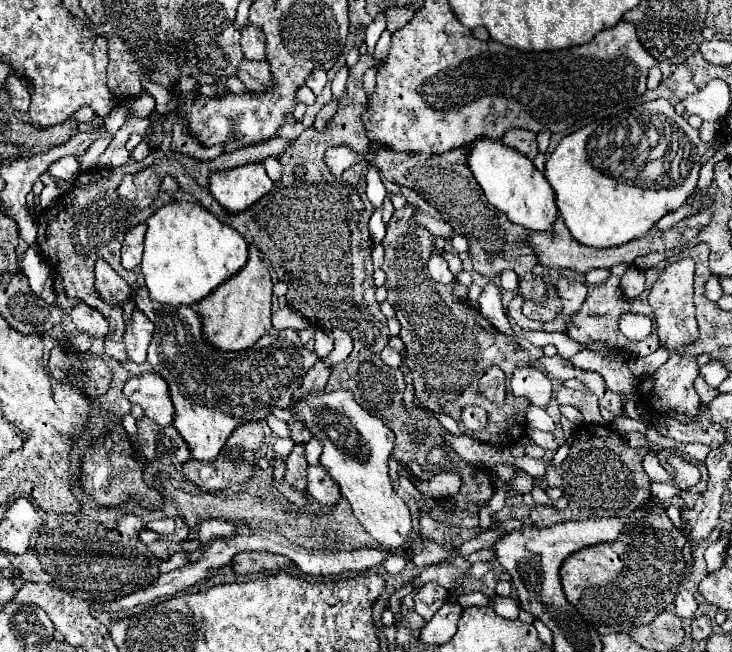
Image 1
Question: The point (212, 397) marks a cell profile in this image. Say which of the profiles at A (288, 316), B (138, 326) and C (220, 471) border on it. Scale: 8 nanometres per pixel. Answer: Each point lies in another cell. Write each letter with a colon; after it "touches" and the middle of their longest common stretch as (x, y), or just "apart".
A: touches (285, 329)
B: touches (153, 330)
C: touches (223, 445)

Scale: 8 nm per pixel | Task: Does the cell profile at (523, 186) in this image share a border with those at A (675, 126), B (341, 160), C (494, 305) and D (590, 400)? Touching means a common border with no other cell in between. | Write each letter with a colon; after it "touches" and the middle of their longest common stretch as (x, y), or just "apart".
A: touches (553, 192)
B: touches (508, 217)
C: apart
D: apart

